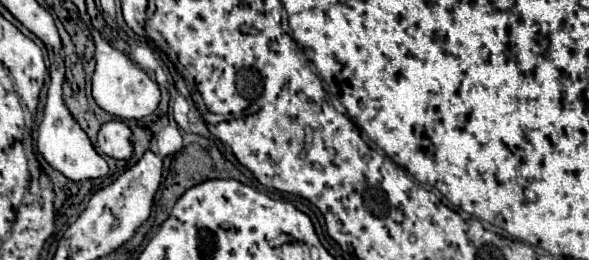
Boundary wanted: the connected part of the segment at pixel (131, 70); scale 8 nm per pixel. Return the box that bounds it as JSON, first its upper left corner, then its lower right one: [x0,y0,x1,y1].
[92,37,160,120]

